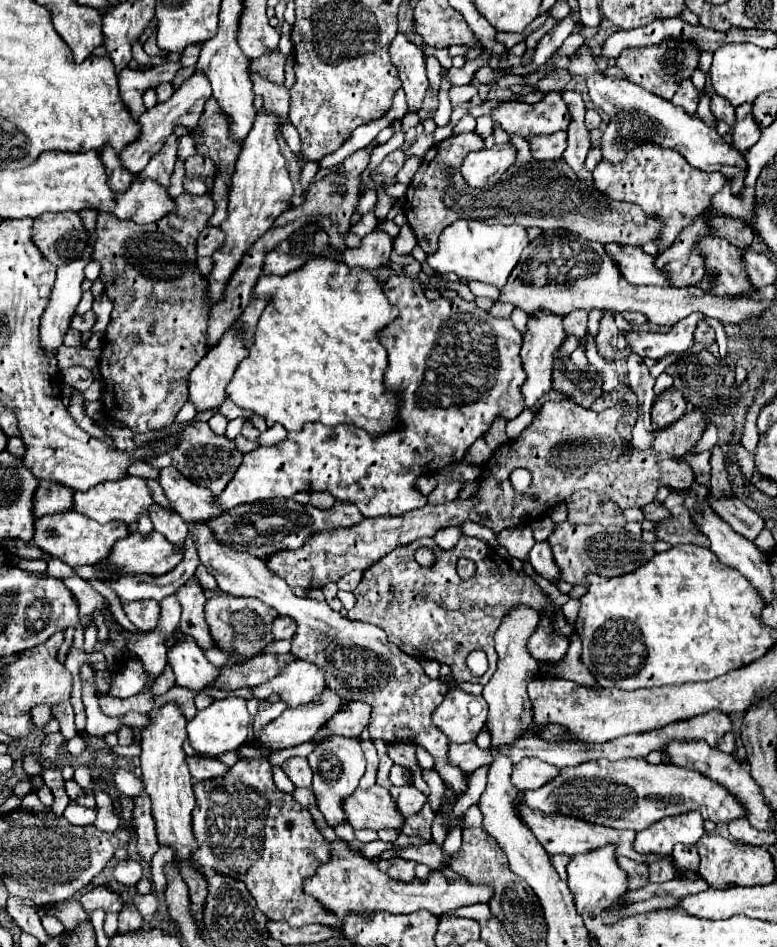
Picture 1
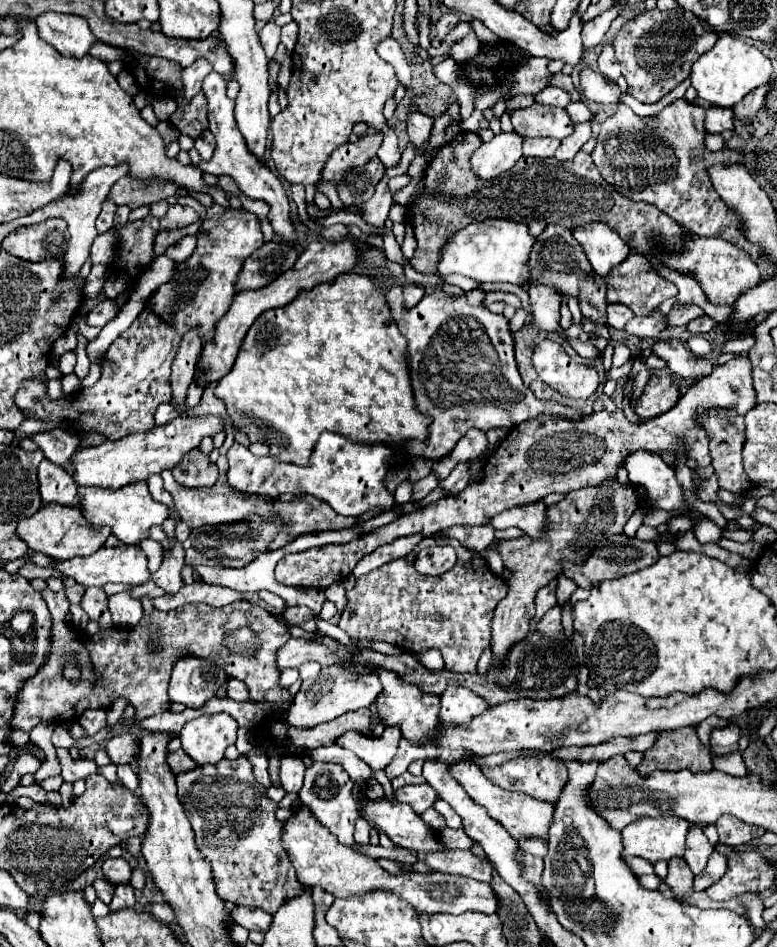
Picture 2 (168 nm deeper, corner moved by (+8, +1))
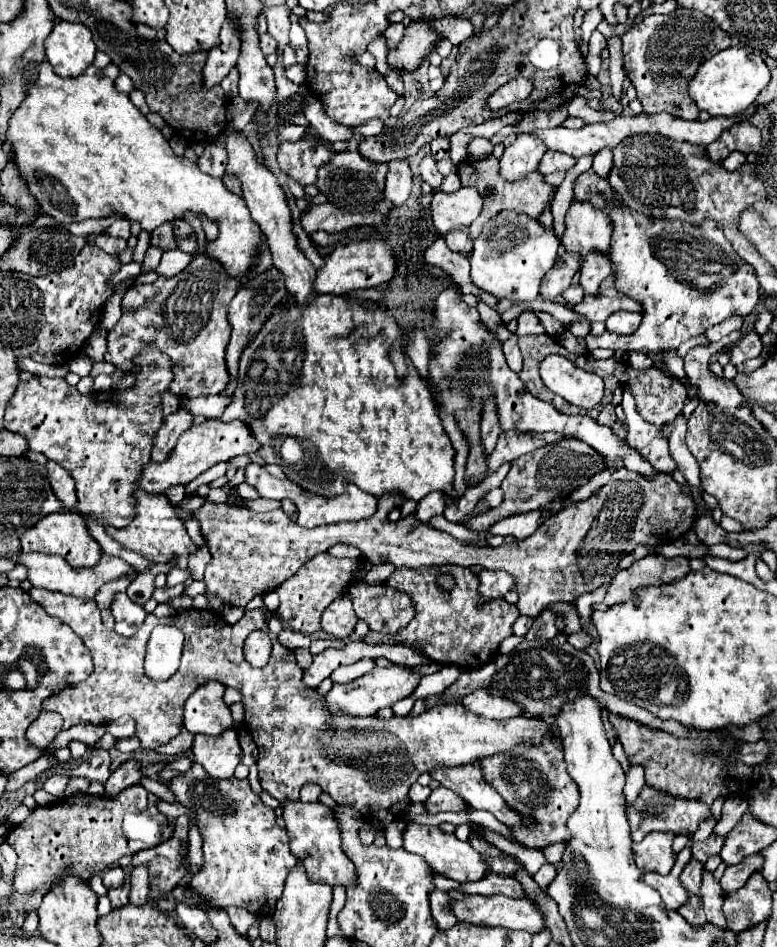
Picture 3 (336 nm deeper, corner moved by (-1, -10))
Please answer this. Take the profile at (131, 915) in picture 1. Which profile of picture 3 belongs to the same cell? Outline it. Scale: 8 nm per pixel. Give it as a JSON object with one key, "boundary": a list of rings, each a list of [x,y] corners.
{"boundary":[[[134,866],[132,870],[132,888],[130,888],[130,904],[142,906],[148,900],[150,882],[148,882],[148,868],[146,866]]]}

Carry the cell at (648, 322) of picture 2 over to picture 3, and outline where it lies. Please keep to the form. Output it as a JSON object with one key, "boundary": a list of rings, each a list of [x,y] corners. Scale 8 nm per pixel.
{"boundary":[[[608,200],[608,216],[610,216],[612,226],[614,226],[612,242],[610,242],[610,260],[612,260],[612,268],[614,268],[612,276],[614,276],[614,280],[616,280],[616,288],[618,288],[618,292],[626,294],[628,298],[640,302],[644,320],[640,322],[640,326],[636,328],[636,332],[632,332],[630,336],[600,336],[600,338],[594,338],[594,336],[590,334],[590,336],[586,338],[588,350],[592,350],[592,348],[606,348],[606,346],[608,346],[608,348],[620,348],[620,350],[624,350],[624,352],[638,350],[638,352],[646,352],[646,354],[662,354],[662,352],[668,352],[668,350],[676,350],[684,340],[688,340],[688,338],[692,338],[692,336],[704,334],[706,328],[710,328],[710,326],[714,326],[714,324],[718,324],[718,322],[730,318],[732,314],[740,314],[740,316],[750,314],[750,312],[754,310],[754,306],[760,302],[760,284],[758,284],[758,280],[756,280],[754,268],[750,268],[750,264],[746,264],[746,262],[734,252],[730,240],[726,240],[722,228],[718,228],[718,224],[716,224],[714,220],[704,220],[704,222],[698,224],[696,228],[694,228],[692,224],[686,224],[686,222],[680,222],[680,220],[674,220],[674,222],[672,222],[672,220],[654,220],[652,216],[644,216],[644,214],[640,214],[640,212],[630,212],[630,208],[624,208],[624,204],[618,206],[616,200]]]}

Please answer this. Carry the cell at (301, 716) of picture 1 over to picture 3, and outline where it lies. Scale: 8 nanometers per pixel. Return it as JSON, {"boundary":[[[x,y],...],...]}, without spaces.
{"boundary":[[[376,666],[374,672],[360,676],[348,684],[334,684],[334,688],[326,694],[324,700],[330,708],[330,712],[342,712],[342,714],[366,718],[366,716],[374,716],[384,706],[392,706],[394,702],[412,696],[414,690],[418,688],[420,678],[422,678],[422,674],[418,674],[406,666],[388,666],[388,668]]]}

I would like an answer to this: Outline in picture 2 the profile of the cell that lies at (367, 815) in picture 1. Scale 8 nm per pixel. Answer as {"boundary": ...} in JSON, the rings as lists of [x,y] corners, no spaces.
{"boundary":[[[365,799],[359,813],[373,829],[383,831],[393,843],[411,851],[437,851],[445,849],[413,809],[395,799]]]}

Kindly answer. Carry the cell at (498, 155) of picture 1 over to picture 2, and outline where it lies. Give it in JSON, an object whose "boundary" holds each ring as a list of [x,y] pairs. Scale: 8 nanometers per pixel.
{"boundary":[[[499,133],[489,143],[483,143],[473,151],[471,169],[473,175],[483,181],[495,179],[499,173],[511,169],[515,161],[523,155],[521,151],[521,135],[517,133]]]}

